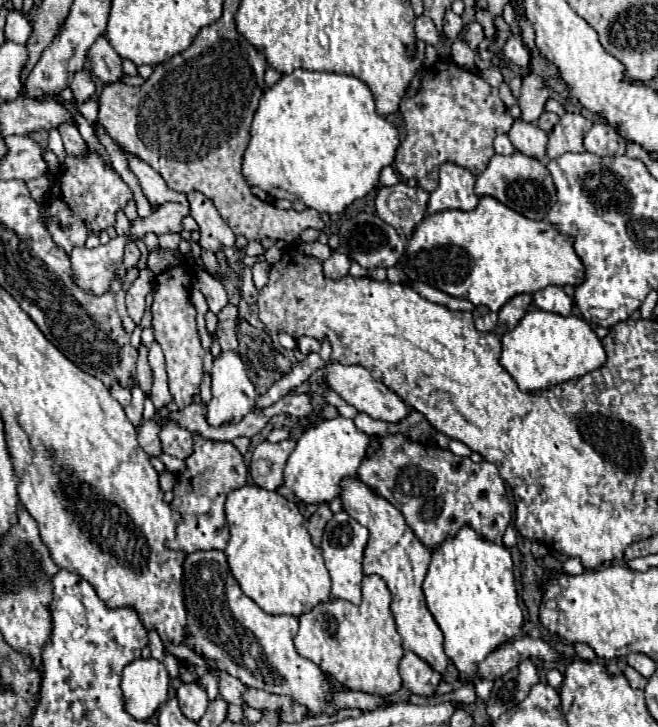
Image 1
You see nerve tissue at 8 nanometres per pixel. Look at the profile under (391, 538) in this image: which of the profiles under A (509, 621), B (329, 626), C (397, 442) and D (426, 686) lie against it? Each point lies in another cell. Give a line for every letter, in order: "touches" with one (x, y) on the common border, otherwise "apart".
A: touches (431, 613)
B: touches (390, 606)
C: touches (398, 511)
D: touches (424, 661)

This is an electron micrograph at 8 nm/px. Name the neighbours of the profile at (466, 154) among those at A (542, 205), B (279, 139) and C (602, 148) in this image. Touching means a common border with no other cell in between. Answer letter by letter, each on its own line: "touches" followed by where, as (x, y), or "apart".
A: touches (486, 166)
B: touches (396, 150)
C: apart

